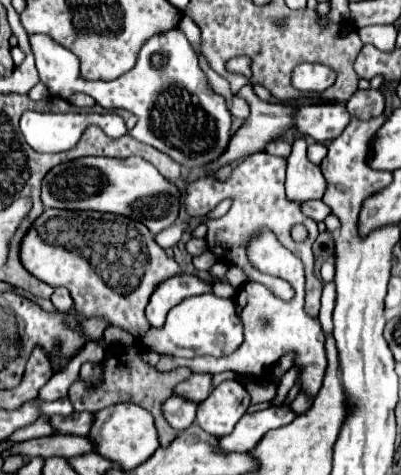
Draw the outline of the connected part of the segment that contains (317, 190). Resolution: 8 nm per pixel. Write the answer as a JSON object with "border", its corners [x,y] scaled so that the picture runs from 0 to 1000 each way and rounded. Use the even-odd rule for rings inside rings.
{"border":[[[758,288],[728,303],[726,326],[716,335],[716,419],[756,427],[771,419],[800,419],[810,402],[810,377],[791,347],[766,335],[768,303]]]}

